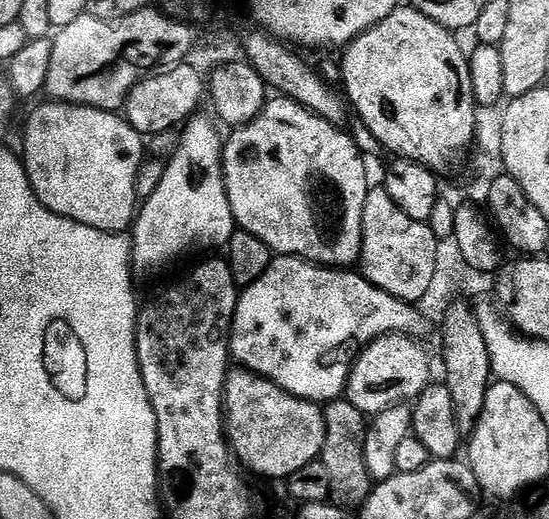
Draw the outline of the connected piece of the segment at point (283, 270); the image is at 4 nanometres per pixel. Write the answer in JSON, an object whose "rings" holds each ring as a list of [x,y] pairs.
{"rings":[[[279,255],[272,260],[270,267],[265,271],[265,275],[261,275],[261,279],[257,279],[257,283],[246,286],[240,292],[239,302],[231,320],[229,357],[234,364],[235,361],[239,364],[236,366],[242,367],[246,372],[255,373],[256,376],[263,377],[266,381],[271,381],[272,384],[284,389],[289,395],[299,397],[303,401],[314,401],[316,403],[338,401],[344,396],[347,388],[347,376],[351,373],[351,366],[355,364],[355,360],[359,358],[359,354],[362,353],[364,347],[387,333],[419,335],[419,332],[423,329],[423,317],[415,309],[418,308],[414,304],[399,301],[393,295],[389,295],[385,291],[373,287],[373,283],[369,283],[363,278],[362,272],[348,271],[343,267],[316,265],[314,261],[305,261],[302,257],[285,257]]]}

